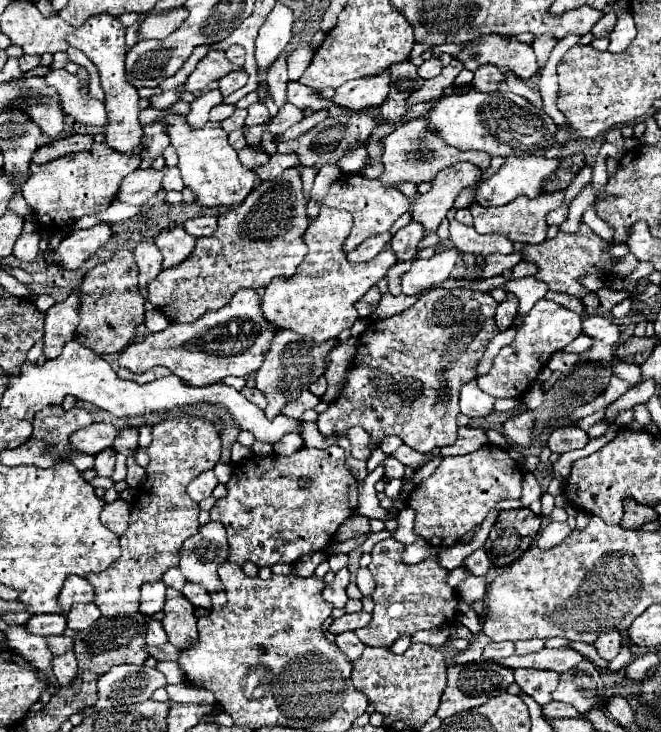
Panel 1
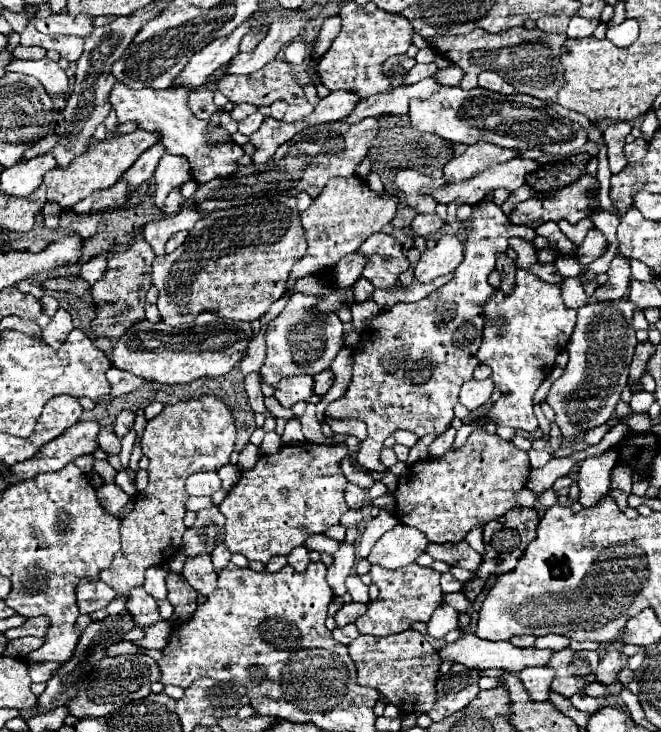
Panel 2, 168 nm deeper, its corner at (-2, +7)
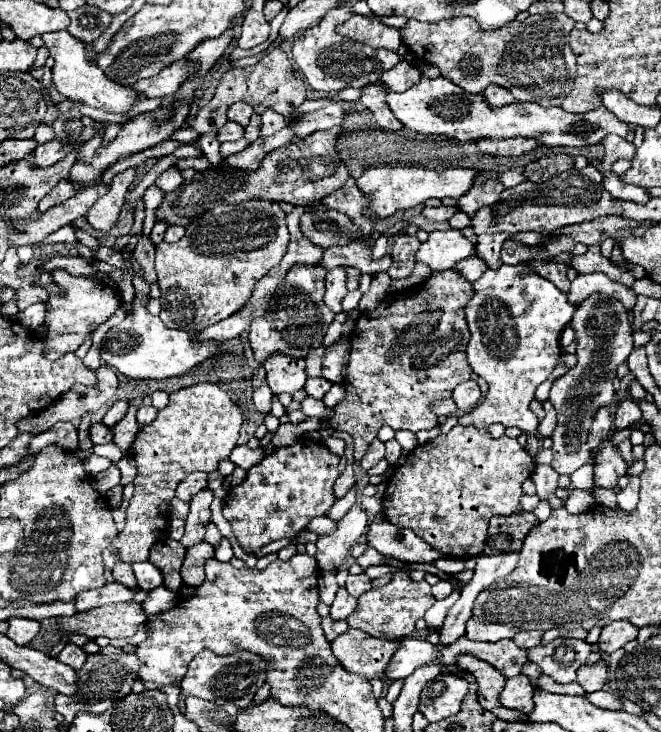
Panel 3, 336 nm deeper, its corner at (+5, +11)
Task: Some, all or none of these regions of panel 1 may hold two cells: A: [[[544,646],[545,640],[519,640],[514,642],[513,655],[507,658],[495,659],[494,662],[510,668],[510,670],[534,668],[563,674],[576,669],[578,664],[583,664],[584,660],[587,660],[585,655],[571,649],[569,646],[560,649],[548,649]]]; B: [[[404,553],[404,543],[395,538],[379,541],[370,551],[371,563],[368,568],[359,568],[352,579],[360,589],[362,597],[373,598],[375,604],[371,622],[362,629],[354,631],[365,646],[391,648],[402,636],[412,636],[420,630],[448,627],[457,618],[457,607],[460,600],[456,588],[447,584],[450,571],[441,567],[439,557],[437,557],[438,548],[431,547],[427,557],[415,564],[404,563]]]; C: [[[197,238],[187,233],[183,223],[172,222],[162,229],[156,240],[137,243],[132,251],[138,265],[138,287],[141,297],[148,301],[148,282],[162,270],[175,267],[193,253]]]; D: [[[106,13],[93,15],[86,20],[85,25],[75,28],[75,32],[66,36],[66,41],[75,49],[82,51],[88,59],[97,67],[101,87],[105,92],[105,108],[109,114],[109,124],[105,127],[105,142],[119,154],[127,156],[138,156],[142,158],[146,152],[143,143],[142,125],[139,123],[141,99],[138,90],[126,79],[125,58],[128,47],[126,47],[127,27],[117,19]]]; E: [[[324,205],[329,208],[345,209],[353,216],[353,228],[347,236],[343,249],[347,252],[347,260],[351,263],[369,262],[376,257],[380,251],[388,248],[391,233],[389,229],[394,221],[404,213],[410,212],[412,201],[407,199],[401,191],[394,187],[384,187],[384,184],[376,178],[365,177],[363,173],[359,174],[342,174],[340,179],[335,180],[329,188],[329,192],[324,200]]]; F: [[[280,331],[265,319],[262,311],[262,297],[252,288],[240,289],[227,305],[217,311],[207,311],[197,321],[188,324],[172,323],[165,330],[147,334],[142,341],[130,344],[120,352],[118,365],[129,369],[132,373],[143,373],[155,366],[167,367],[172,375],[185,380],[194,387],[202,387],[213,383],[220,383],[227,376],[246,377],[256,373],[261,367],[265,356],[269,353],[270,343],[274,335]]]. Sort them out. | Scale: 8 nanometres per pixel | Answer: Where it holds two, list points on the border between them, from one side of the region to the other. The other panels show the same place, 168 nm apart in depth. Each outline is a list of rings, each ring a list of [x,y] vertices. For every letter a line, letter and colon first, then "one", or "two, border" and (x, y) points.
A: two, border (544, 648), (533, 652), (514, 654)
B: two, border (368, 568), (375, 583), (374, 589), (370, 594), (371, 596)
C: two, border (154, 240), (153, 242), (161, 255), (162, 269)
D: one
E: two, border (388, 231), (371, 234), (355, 248), (347, 252)
F: one

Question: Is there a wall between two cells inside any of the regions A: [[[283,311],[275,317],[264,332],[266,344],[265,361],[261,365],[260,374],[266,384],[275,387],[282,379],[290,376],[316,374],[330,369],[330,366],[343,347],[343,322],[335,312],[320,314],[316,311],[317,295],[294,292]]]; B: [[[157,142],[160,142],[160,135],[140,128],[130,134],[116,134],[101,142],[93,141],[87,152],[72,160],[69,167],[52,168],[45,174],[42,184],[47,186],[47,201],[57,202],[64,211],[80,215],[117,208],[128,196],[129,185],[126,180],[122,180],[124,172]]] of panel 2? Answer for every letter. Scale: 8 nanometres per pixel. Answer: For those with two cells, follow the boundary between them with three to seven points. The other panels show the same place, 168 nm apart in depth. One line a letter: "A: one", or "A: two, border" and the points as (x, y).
A: one
B: two, border (121, 179), (109, 187), (98, 189), (83, 197), (73, 205), (70, 211)

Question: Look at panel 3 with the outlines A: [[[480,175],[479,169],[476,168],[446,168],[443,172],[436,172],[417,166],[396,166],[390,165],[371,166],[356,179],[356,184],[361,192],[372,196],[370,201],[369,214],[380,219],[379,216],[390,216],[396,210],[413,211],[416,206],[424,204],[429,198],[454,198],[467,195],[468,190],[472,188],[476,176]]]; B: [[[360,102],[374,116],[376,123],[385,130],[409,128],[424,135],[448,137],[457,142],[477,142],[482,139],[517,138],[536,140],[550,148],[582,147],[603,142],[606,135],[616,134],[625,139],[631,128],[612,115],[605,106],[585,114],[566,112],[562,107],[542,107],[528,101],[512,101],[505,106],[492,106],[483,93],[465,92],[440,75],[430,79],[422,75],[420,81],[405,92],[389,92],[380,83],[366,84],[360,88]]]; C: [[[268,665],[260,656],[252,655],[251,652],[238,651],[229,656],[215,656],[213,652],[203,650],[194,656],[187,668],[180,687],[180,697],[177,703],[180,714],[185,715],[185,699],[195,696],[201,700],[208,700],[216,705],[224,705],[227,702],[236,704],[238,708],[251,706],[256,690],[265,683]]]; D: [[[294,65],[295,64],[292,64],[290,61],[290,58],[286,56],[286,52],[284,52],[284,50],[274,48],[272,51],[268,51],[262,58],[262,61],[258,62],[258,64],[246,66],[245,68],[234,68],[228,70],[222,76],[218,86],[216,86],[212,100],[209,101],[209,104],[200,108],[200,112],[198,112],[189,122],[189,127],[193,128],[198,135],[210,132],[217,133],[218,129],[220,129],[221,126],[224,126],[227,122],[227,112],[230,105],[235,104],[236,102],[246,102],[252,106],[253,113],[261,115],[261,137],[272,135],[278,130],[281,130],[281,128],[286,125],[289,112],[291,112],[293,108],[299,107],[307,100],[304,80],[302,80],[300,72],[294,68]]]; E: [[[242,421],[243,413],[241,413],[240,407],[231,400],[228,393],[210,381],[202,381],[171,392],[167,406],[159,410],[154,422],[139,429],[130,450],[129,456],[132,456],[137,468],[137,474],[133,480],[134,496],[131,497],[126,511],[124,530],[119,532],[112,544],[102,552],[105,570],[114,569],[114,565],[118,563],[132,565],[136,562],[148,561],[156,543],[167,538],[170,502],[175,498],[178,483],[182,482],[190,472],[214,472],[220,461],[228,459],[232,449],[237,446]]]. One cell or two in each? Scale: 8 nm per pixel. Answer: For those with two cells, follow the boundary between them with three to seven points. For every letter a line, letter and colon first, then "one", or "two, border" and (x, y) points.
A: one
B: two, border (389, 92), (386, 96), (387, 105), (403, 126)
C: one
D: two, border (260, 114), (268, 107), (271, 107), (286, 117)
E: one

